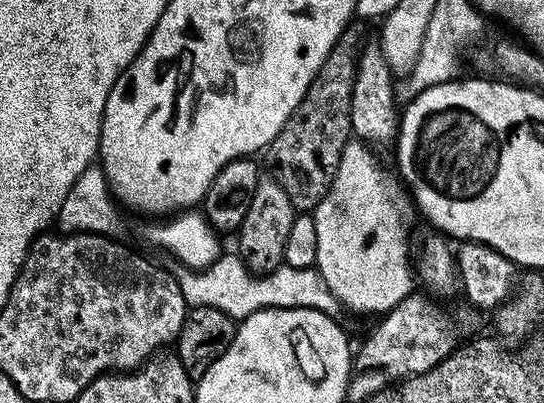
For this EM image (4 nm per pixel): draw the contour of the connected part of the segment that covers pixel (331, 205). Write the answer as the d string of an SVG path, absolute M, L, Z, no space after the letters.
M359 139L349 140L348 146L342 151L342 159L338 163L338 171L336 172L335 179L332 181L332 188L328 190L328 194L315 207L314 227L318 227L318 259L316 260L315 268L317 270L320 269L321 278L316 274L317 270L315 268L303 269L302 267L290 267L285 264L278 266L272 273L262 273L259 275L249 273L247 267L244 265L243 257L237 255L235 252L232 252L232 254L224 251L216 258L213 265L208 265L204 269L194 270L187 267L180 267L175 270L176 282L178 283L178 287L182 287L184 302L190 307L218 308L219 311L225 312L230 317L243 319L260 309L317 309L318 311L332 315L337 312L335 310L336 297L346 308L353 309L356 313L377 313L377 315L383 315L388 310L394 308L400 300L406 299L407 296L414 292L414 265L413 262L412 265L408 262L408 225L404 222L404 213L400 210L400 205L396 202L396 197L392 194L392 189L388 186L387 179L384 178L384 169L376 162L375 156L377 157L377 154L369 146L365 145L363 141Z

